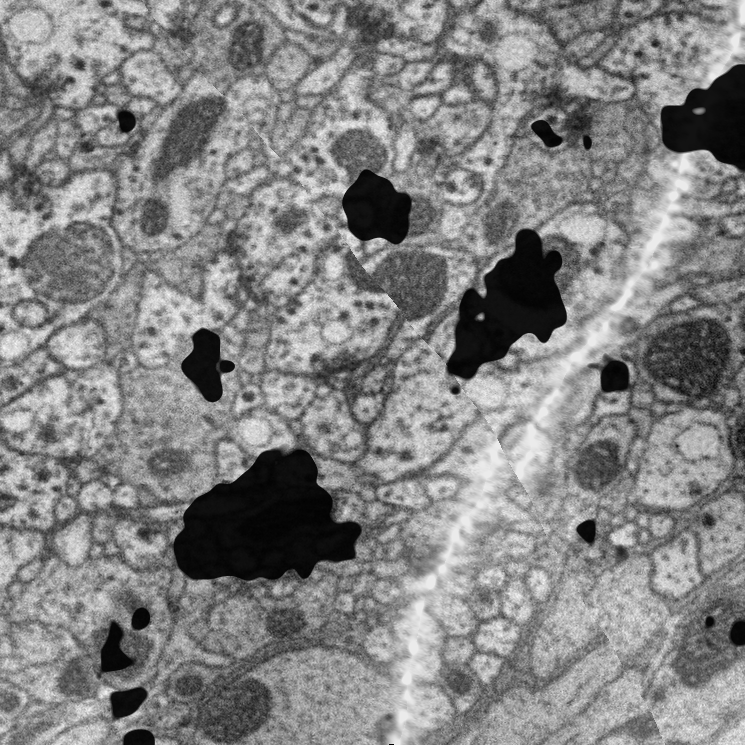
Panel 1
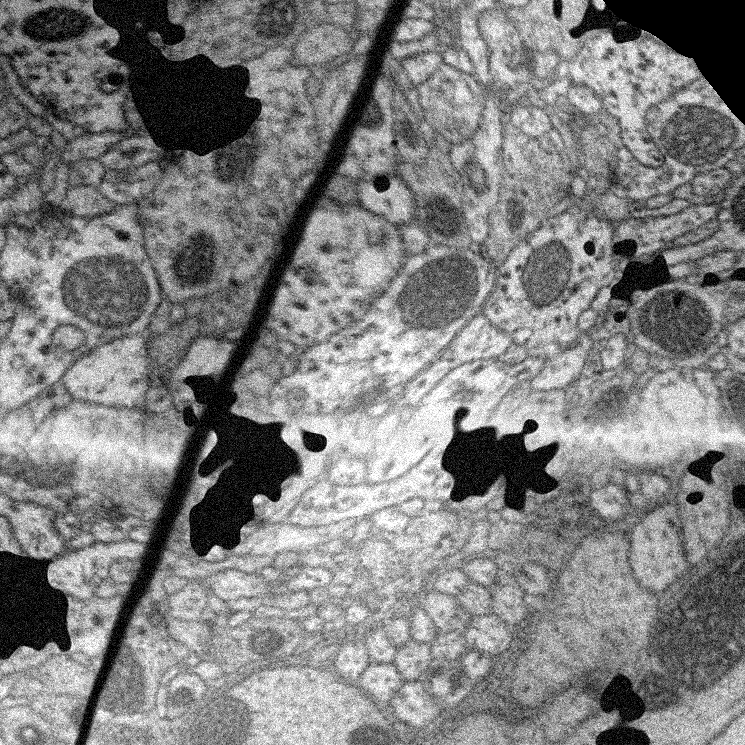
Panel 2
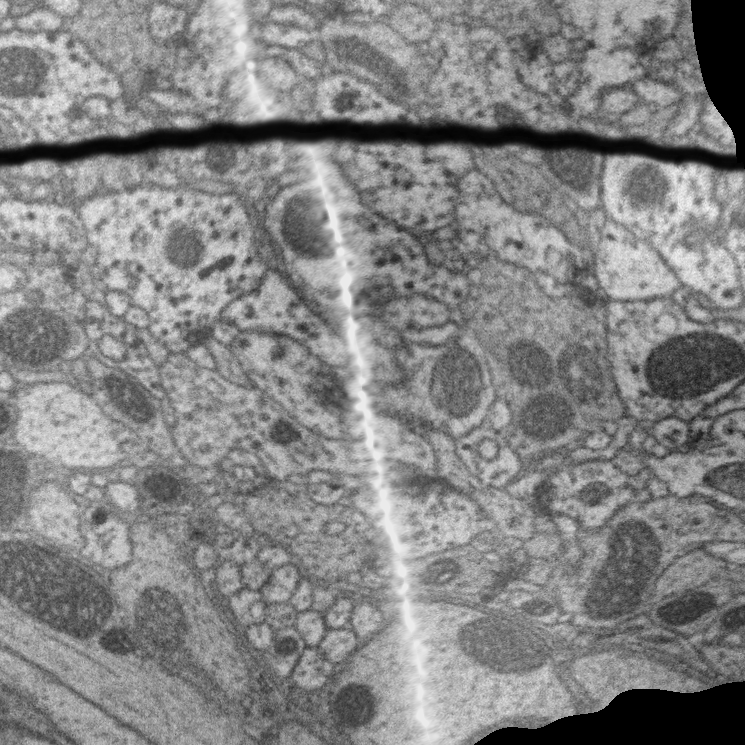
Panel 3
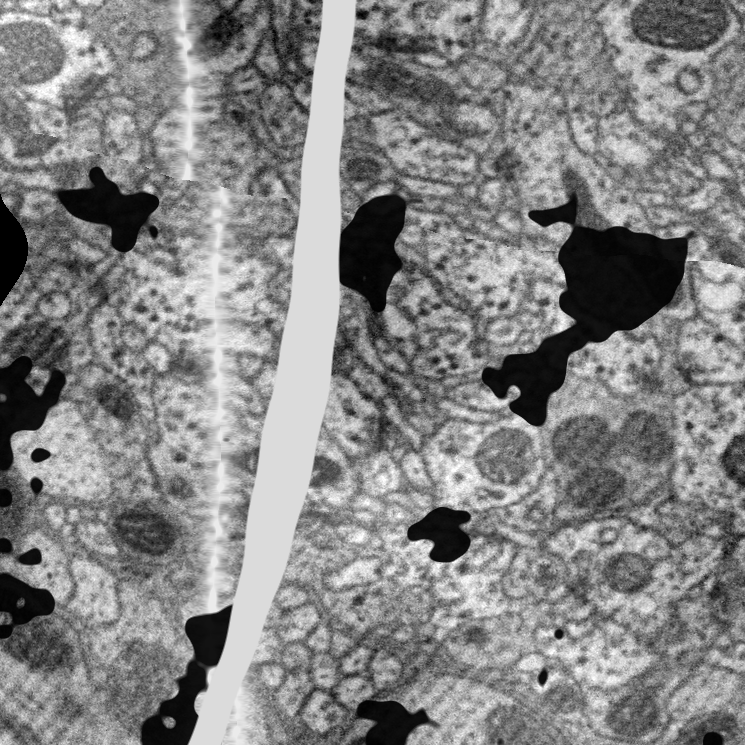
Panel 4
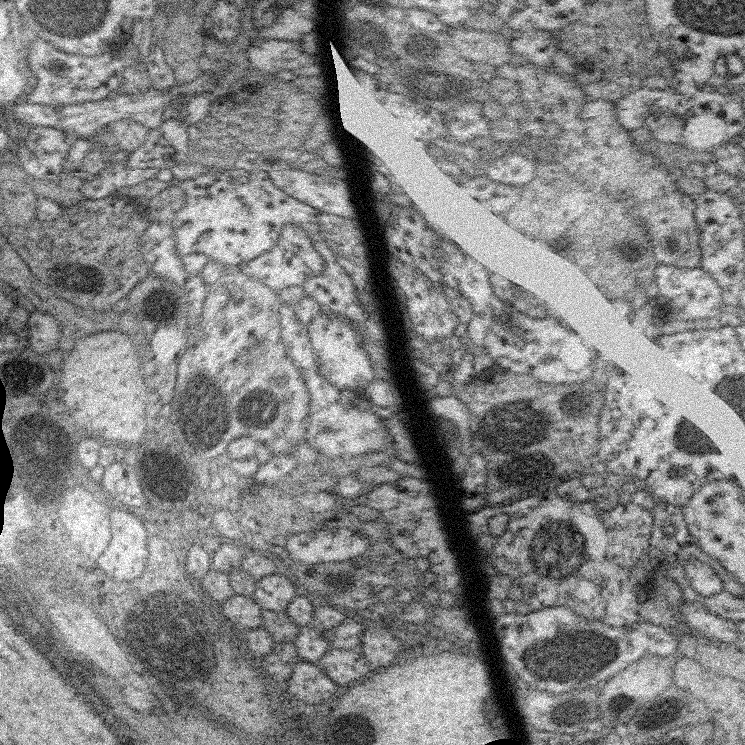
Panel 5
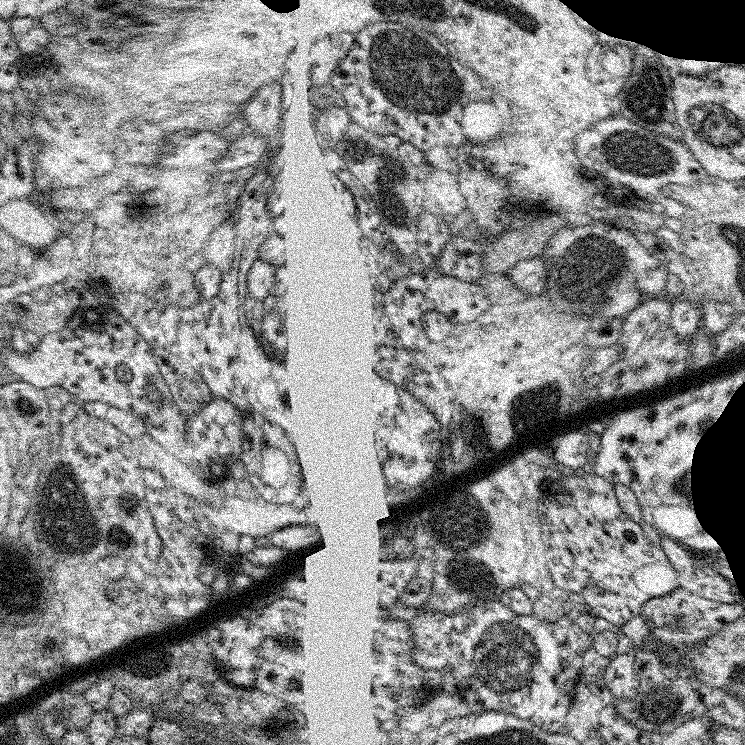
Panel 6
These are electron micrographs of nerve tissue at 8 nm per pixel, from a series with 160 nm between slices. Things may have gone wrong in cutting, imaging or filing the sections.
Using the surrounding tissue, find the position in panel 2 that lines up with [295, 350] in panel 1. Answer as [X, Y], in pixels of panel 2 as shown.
[319, 388]

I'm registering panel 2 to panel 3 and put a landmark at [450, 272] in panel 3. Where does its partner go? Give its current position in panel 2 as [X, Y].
[282, 387]

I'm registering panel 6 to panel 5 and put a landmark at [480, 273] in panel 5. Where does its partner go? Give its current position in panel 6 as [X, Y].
[447, 388]

